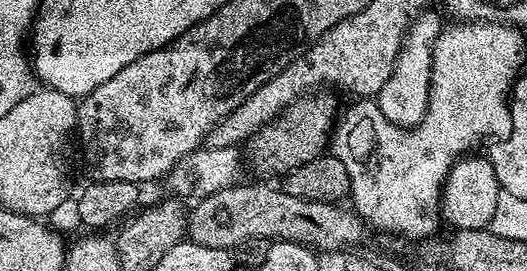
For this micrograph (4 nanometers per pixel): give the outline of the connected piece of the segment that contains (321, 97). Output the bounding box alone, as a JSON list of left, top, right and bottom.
[245,89,339,177]

